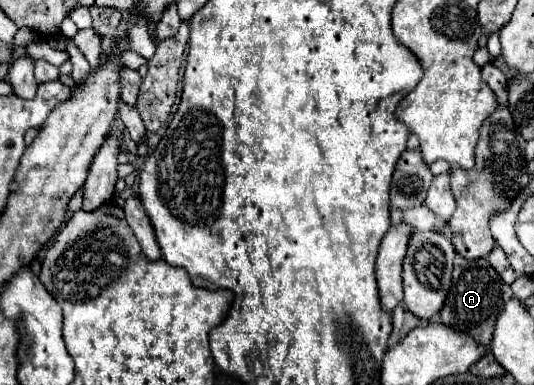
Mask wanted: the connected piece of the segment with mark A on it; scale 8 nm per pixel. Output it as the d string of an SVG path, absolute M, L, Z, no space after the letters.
M461 254L455 256L455 264L453 264L453 280L451 280L451 290L445 298L445 304L439 312L441 322L457 332L469 334L473 336L479 344L489 346L491 338L493 338L493 328L495 328L495 320L497 314L503 312L505 302L509 302L513 296L509 284L505 284L499 274L493 270L493 266L485 260L467 260Z

